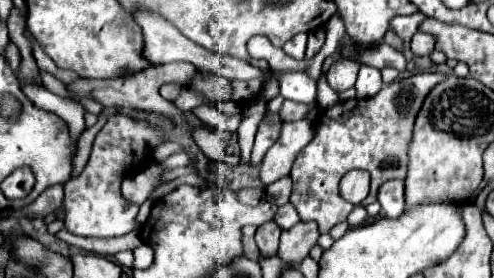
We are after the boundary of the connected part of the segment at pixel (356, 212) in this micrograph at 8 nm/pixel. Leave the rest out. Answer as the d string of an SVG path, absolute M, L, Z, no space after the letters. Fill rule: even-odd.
M355 205L347 221L349 221L349 225L351 225L351 227L359 227L359 225L363 225L363 223L367 221L367 217L369 217L369 215L367 215L365 207L361 207L361 205Z

